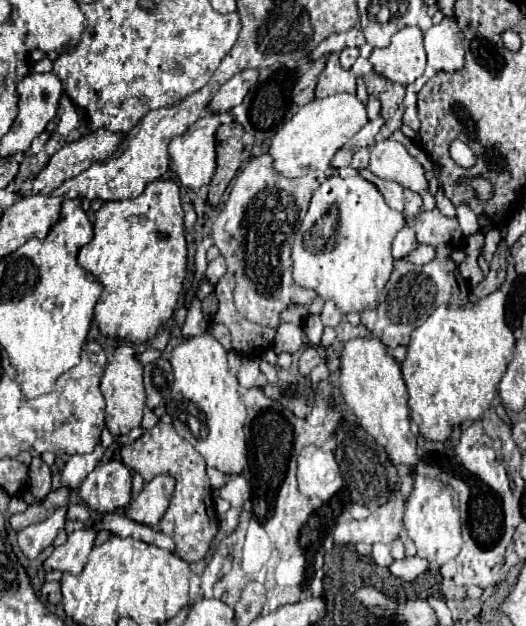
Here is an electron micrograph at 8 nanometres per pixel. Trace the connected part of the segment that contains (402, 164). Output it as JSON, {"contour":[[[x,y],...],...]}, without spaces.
{"contour":[[[394,139],[376,143],[370,151],[370,171],[382,179],[394,181],[406,189],[420,193],[426,211],[432,211],[436,207],[434,195],[428,191],[428,181],[424,177],[422,165],[408,155],[402,143]]]}

